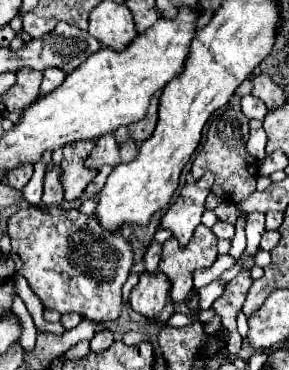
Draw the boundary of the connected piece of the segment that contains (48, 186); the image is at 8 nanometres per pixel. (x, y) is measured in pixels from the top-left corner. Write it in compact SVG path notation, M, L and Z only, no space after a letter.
M54 165L52 169L46 169L44 193L42 193L42 203L44 205L56 205L56 203L64 201L64 191L62 191L60 175L62 175L60 165Z

